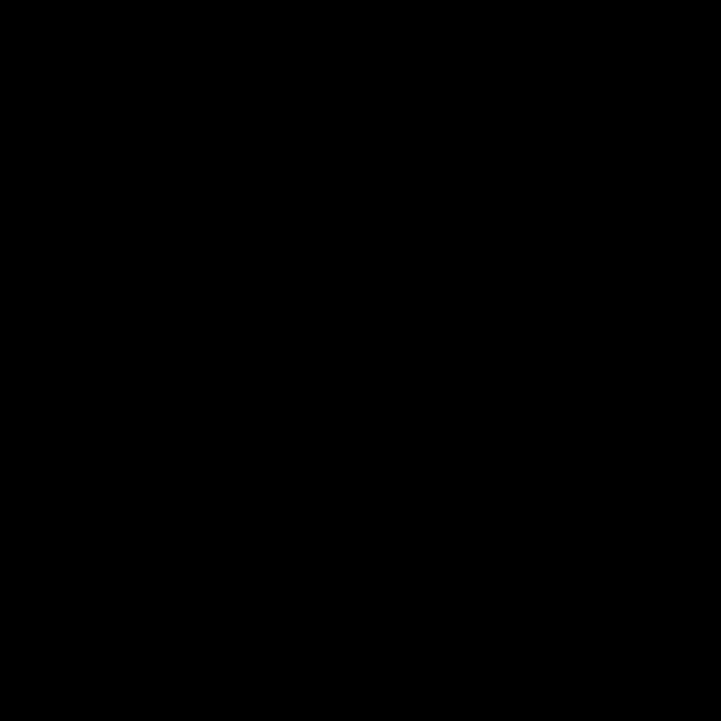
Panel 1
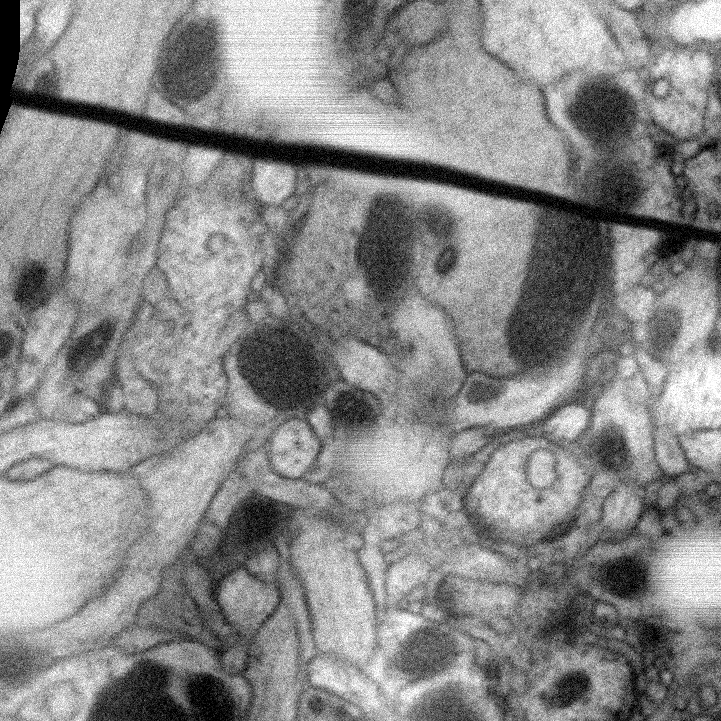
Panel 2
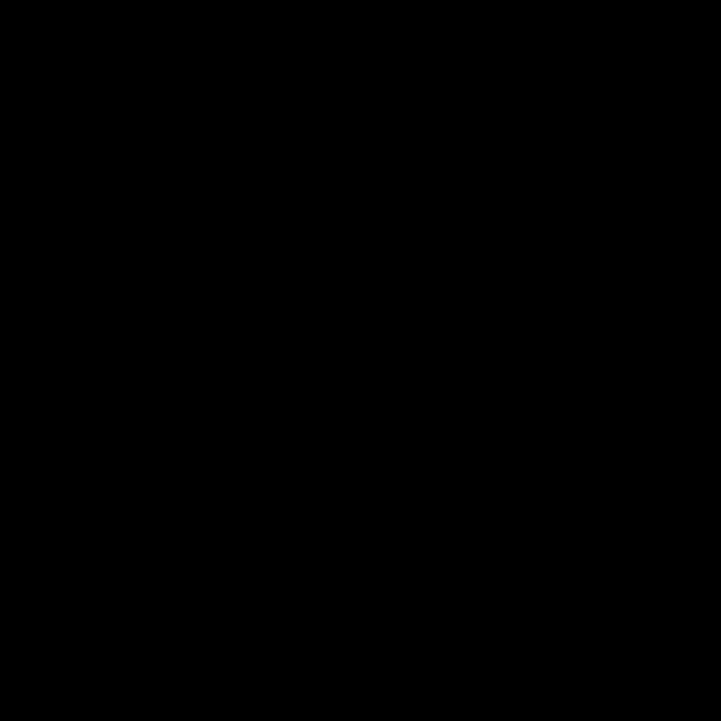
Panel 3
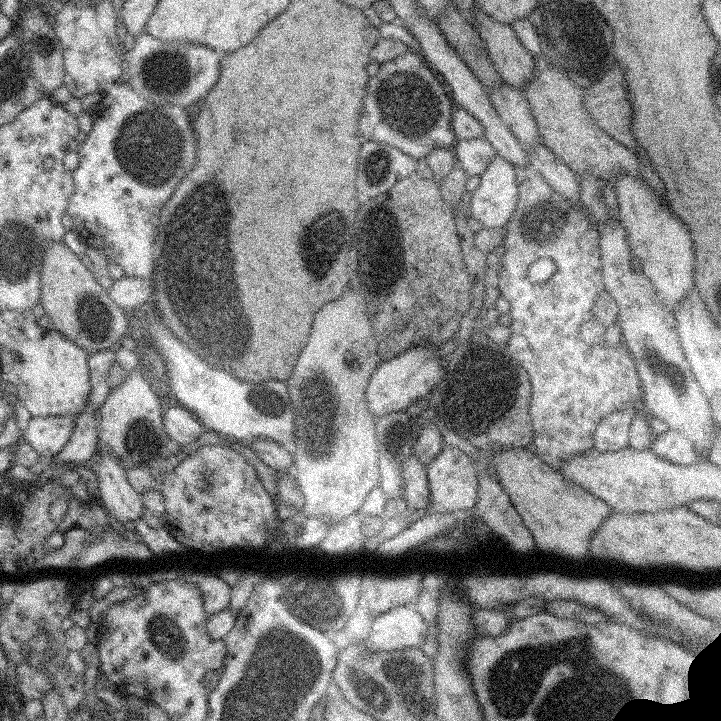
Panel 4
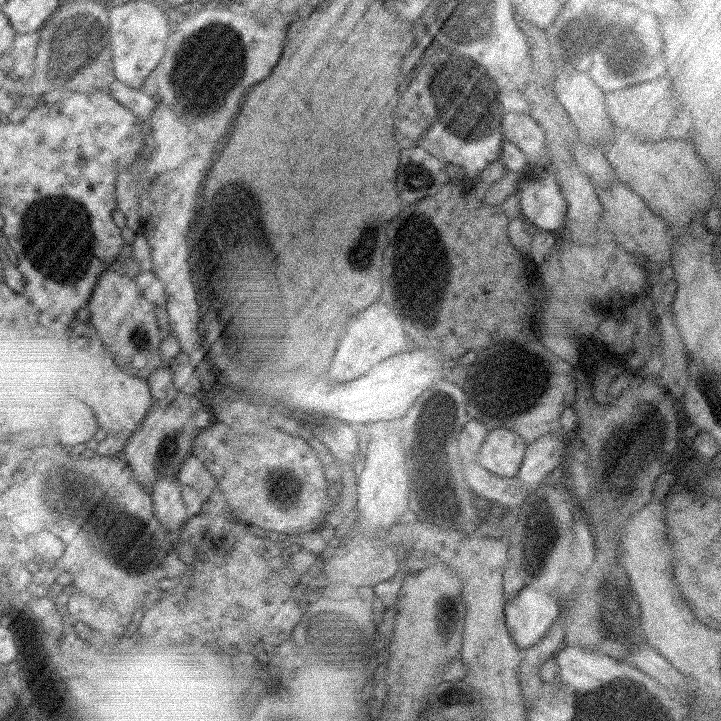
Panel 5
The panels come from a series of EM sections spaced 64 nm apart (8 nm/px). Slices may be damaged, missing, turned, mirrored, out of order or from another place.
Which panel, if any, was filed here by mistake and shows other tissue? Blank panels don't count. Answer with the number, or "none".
none

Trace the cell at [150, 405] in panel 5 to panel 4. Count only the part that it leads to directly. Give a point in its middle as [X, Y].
[52, 373]

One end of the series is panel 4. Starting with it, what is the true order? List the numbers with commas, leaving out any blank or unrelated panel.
4, 2, 5

